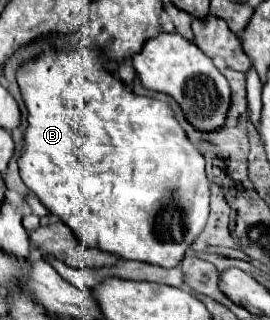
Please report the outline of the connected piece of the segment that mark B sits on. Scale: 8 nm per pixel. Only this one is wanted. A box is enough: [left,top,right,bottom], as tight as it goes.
[17,44,209,268]

